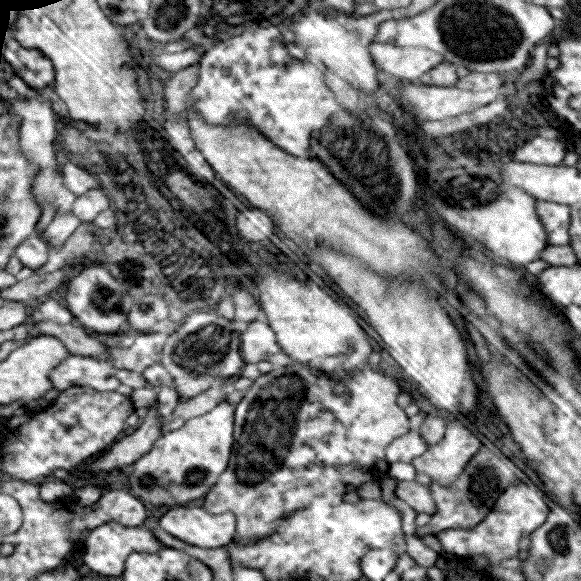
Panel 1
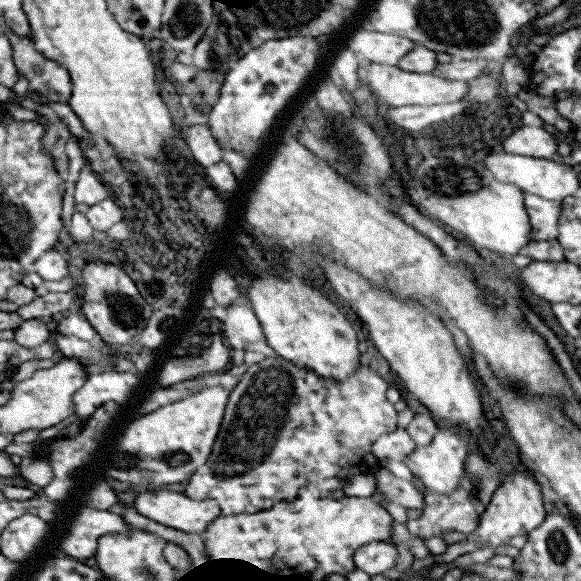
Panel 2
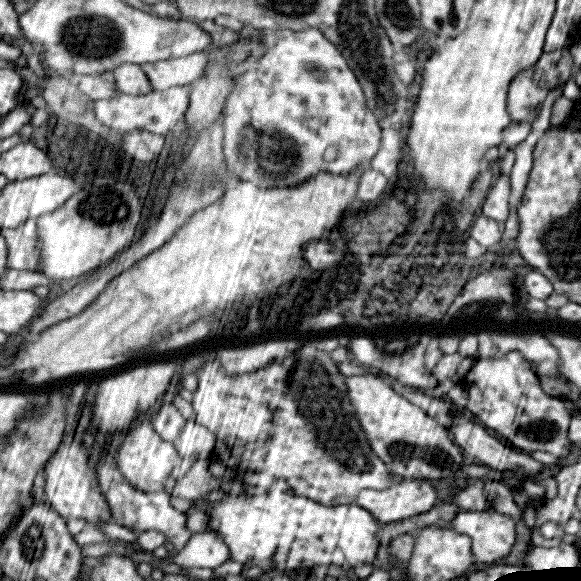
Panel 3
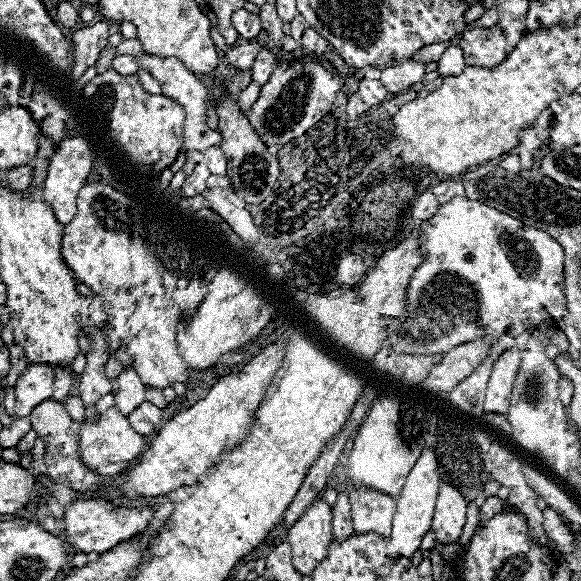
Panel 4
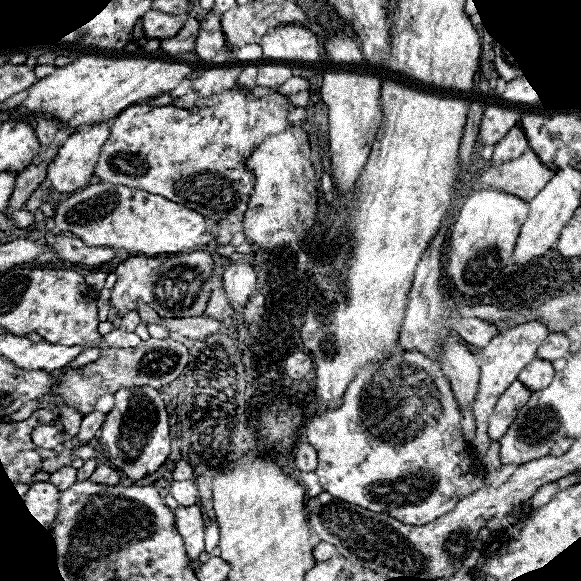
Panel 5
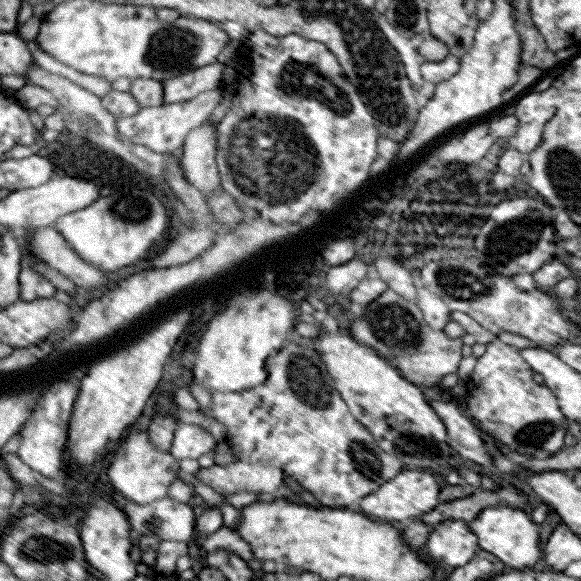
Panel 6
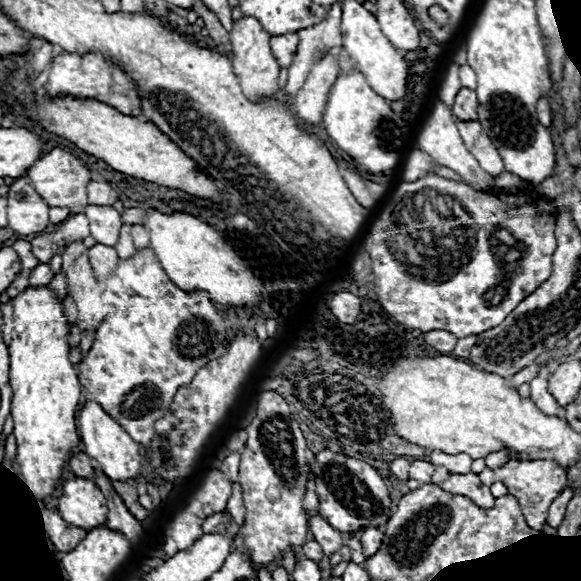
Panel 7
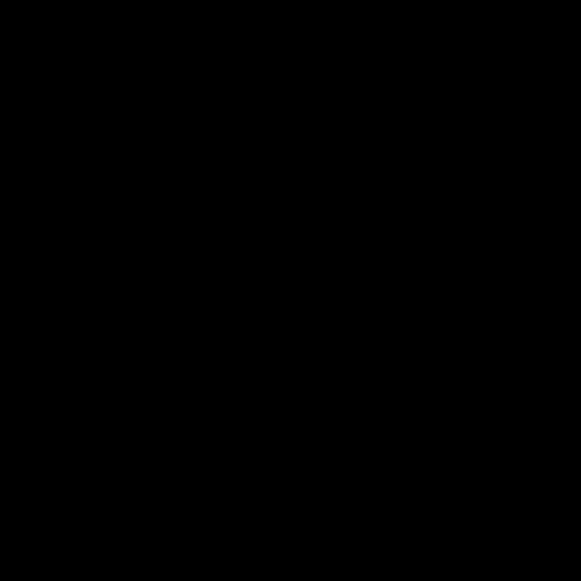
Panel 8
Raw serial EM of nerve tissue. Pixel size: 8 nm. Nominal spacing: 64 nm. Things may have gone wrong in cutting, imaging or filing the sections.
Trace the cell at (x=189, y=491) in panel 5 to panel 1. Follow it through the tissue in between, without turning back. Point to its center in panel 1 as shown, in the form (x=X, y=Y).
(x=85, y=208)

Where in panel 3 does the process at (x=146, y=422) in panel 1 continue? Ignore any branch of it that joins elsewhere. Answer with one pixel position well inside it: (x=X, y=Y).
(x=488, y=450)

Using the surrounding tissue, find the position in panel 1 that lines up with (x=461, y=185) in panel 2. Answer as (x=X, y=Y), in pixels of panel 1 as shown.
(x=474, y=194)

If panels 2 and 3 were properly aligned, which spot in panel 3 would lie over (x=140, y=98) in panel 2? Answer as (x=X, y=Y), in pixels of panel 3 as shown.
(x=444, y=103)

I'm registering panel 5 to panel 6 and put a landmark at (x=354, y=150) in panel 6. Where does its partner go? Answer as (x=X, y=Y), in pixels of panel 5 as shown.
(x=341, y=463)

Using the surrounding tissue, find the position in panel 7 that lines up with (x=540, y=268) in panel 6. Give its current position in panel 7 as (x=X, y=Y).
(x=321, y=518)

